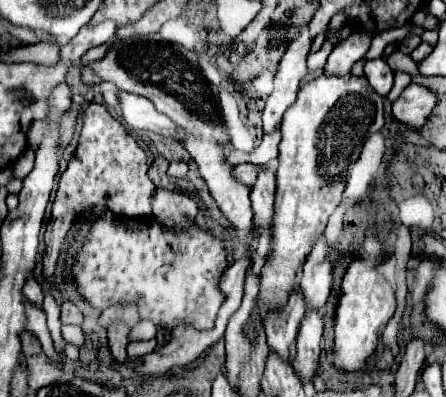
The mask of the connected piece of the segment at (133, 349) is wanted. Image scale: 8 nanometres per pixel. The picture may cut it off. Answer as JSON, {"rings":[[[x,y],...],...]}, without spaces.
{"rings":[[[151,339],[151,341],[131,341],[129,357],[143,357],[147,353],[153,353],[155,345],[157,345],[157,339]]]}

